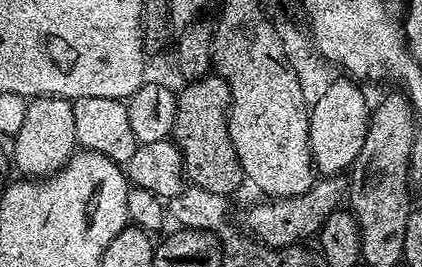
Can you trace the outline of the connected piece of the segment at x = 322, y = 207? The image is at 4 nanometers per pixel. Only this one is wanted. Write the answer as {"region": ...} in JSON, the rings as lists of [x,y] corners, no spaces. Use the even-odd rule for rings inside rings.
{"region":[[[343,176],[323,177],[313,180],[312,185],[302,195],[260,199],[257,205],[252,205],[245,211],[244,221],[249,225],[247,228],[266,245],[295,245],[303,242],[303,237],[315,238],[319,234],[332,212],[345,204],[347,192],[348,181]]]}

